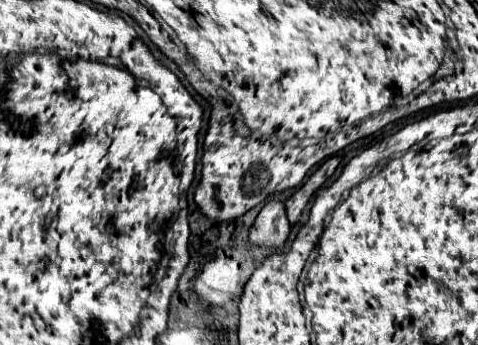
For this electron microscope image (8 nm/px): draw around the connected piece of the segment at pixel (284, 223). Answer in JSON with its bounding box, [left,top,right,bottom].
[249,200,291,248]

